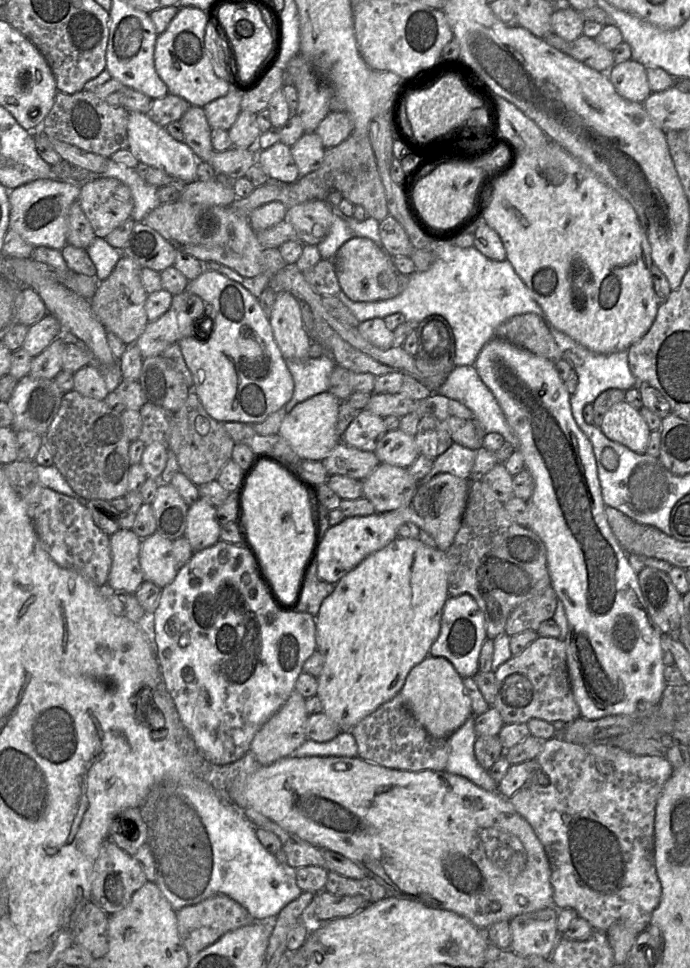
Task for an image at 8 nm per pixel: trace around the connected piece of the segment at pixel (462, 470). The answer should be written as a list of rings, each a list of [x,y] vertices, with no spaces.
[[[453,442],[444,453],[434,459],[430,471],[418,482],[418,485],[427,483],[439,473],[448,473],[470,480],[475,457],[476,451]]]

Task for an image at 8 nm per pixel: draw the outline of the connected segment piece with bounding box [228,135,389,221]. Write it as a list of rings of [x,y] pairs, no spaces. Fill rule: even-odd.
[[[348,137],[338,146],[326,149],[321,166],[300,177],[296,182],[288,185],[266,183],[259,186],[246,198],[235,199],[228,207],[235,212],[248,216],[253,210],[273,201],[278,201],[290,209],[296,205],[314,200],[326,200],[331,192],[341,193],[353,205],[362,206],[368,217],[382,221],[389,216],[385,190],[380,178],[376,159],[367,137]]]

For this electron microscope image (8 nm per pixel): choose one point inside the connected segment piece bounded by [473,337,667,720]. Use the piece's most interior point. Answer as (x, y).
(615, 661)

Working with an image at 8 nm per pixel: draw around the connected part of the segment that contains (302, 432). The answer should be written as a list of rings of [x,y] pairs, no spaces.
[[[328,391],[300,402],[284,417],[278,434],[300,459],[322,461],[341,441],[336,432],[340,403],[341,401]]]

